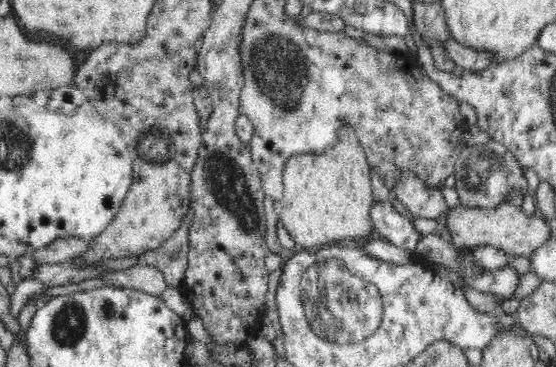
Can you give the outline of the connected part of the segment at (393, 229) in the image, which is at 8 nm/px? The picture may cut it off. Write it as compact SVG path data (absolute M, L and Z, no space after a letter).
M374 200L371 205L370 218L374 225L374 234L383 237L395 247L415 250L422 235L415 230L413 221L407 215L399 214L390 202L379 204Z

